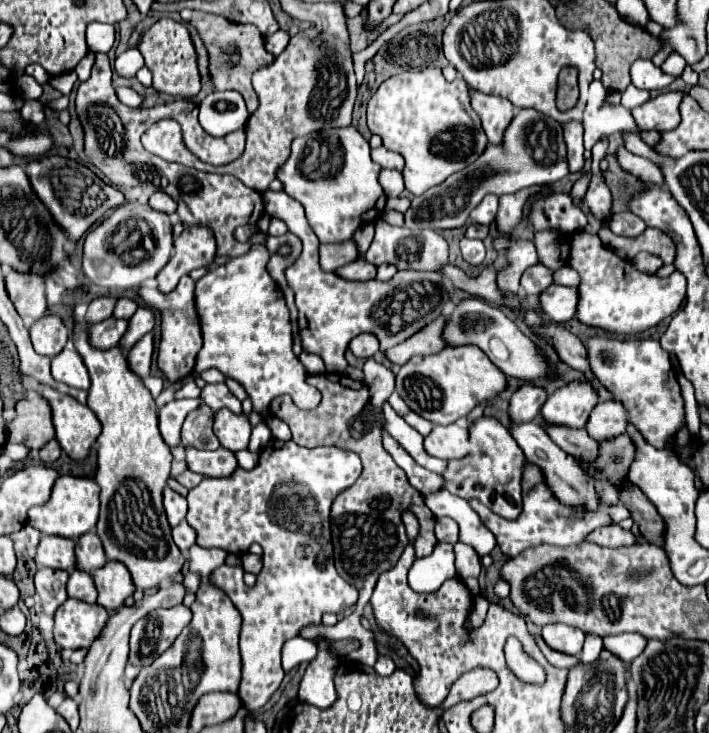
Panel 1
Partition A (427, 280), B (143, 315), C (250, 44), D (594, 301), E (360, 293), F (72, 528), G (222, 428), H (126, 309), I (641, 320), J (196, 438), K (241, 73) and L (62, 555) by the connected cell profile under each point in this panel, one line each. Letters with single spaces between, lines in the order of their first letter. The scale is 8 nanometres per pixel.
A E
B
C K
D I
F
G
H
J
L

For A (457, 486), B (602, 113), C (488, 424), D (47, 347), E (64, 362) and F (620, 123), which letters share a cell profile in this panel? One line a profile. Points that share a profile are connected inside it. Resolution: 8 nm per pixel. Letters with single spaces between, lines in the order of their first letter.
A C
B F
D
E

